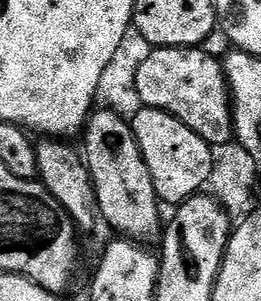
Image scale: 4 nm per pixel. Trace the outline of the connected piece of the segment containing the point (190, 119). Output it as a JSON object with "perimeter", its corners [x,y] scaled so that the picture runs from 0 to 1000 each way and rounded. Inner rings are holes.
{"perimeter":[[[778,156],[602,159],[533,223],[525,306],[548,355],[621,365],[682,405],[728,419],[759,458],[805,482],[885,478],[897,465],[889,409],[889,309],[874,299],[874,262],[858,216],[824,199]]]}

